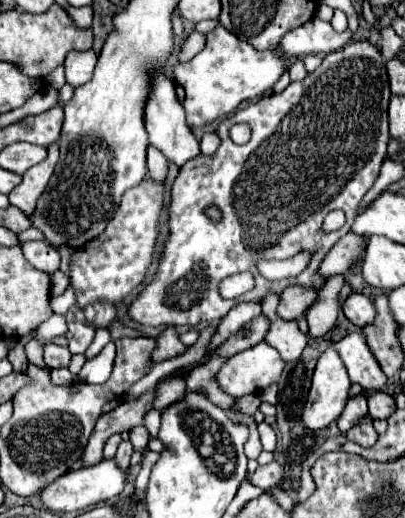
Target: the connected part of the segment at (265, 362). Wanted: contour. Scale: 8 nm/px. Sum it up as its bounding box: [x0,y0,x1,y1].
[217,342,285,398]

